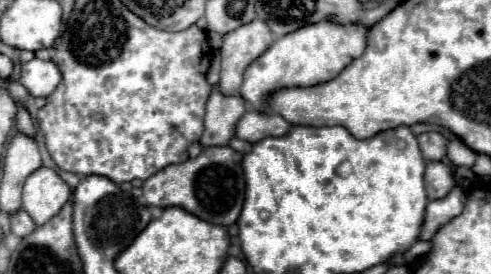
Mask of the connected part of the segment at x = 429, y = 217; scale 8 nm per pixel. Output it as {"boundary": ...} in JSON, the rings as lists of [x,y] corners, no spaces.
{"boundary":[[[456,186],[446,198],[428,202],[426,212],[424,212],[424,224],[422,224],[420,240],[430,240],[440,226],[444,226],[448,220],[452,220],[454,216],[458,216],[462,212],[464,200],[466,200],[464,192],[466,192],[466,188]]]}

